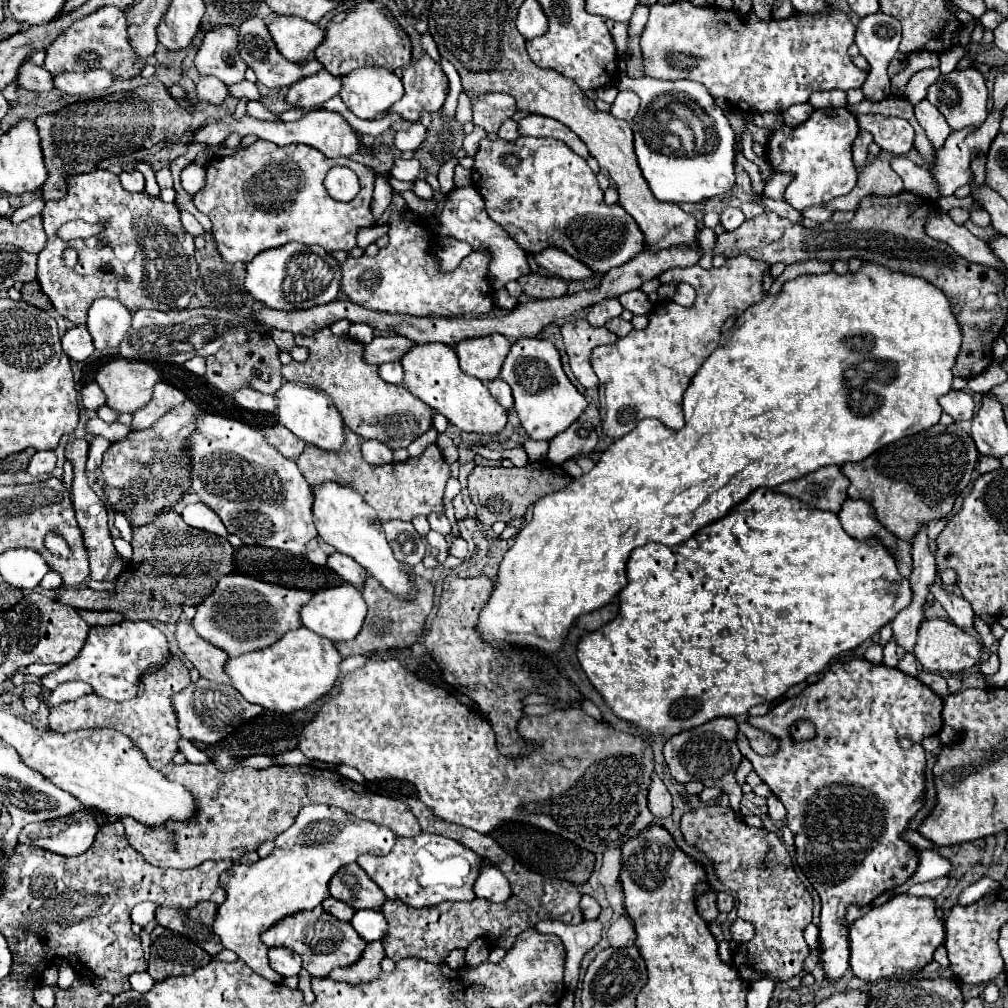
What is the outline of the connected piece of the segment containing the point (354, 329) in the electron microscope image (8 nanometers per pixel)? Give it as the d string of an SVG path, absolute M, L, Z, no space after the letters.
M354 323L350 327L348 335L354 337L356 341L360 341L360 343L370 343L374 339L374 329L370 325L366 325L366 323Z

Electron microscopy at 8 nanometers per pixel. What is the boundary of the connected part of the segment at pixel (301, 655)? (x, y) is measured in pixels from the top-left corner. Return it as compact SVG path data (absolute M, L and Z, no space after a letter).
M300 627L286 633L282 639L278 639L274 645L268 645L266 649L228 659L224 669L232 685L246 701L258 703L270 711L292 713L304 709L308 703L320 699L334 687L340 675L340 661L342 657L330 639L316 635L306 627Z

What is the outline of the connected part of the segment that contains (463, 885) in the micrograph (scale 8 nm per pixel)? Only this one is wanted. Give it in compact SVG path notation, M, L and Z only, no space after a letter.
M420 833L408 839L398 837L388 855L362 855L356 863L384 891L388 901L400 899L410 907L428 907L444 901L472 901L476 897L474 881L484 867L484 859L472 849L450 837L430 833Z

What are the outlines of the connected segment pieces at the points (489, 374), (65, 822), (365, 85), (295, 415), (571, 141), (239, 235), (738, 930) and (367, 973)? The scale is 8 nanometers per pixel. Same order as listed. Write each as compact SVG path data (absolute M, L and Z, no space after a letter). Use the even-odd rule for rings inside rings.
M488 335L478 339L466 339L456 345L460 369L484 383L494 381L500 375L502 361L510 351L510 341L504 335Z
M70 813L70 817L60 817L54 821L30 823L22 829L18 843L42 847L46 851L70 857L86 853L94 837L98 833L98 825L94 825L94 817L90 813Z
M362 67L342 77L340 97L360 119L376 119L404 95L402 81L384 67Z
M284 383L276 393L276 403L278 421L308 445L314 445L326 453L338 453L338 449L344 445L344 421L326 393L300 383Z
M526 115L524 119L518 121L518 133L520 135L532 135L532 137L554 137L564 141L576 155L580 157L588 157L588 149L586 145L576 137L576 133L572 133L570 129L566 129L566 125L562 125L556 119L550 117L542 117L542 115Z
M256 141L234 155L216 157L206 165L206 183L194 195L194 205L210 217L222 259L228 263L248 263L256 253L290 241L320 245L328 253L352 251L358 229L374 225L370 213L372 189L372 169L346 157L328 159L308 145L280 147L270 141ZM336 165L352 169L360 179L360 193L348 203L334 201L322 185L326 173Z
M736 919L732 923L730 931L732 931L732 941L736 941L736 943L746 943L754 937L754 925L750 925L744 919Z
M380 941L368 943L366 949L362 951L362 957L354 965L348 965L348 967L342 967L342 969L334 969L330 973L330 977L334 981L346 981L346 983L352 983L352 985L368 983L368 981L376 979L378 973L382 971L380 969L382 957L384 957L382 943Z

